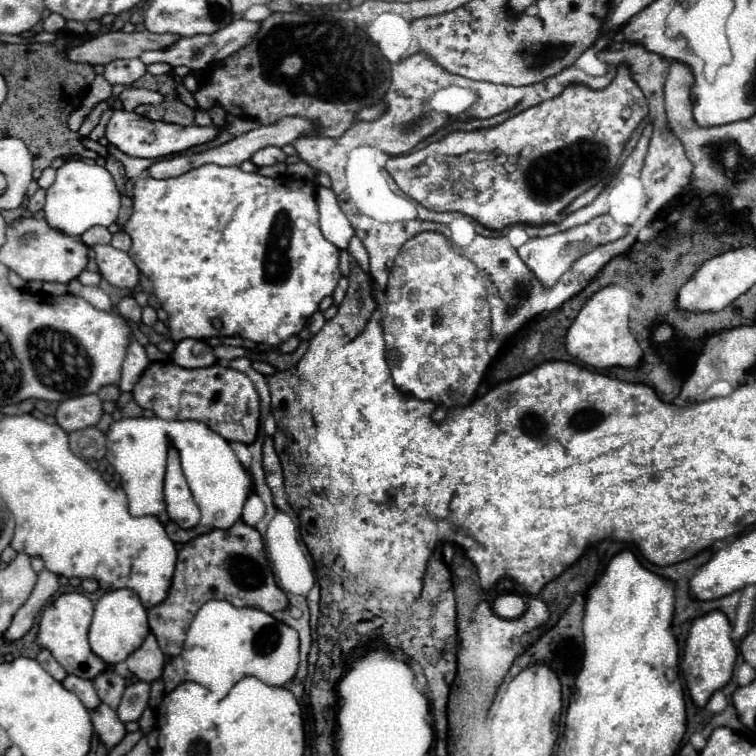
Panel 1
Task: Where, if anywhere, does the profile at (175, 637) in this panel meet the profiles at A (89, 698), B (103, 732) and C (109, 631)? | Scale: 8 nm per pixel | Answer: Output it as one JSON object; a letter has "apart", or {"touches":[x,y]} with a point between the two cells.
{"A":"apart","B":"apart","C":{"touches":[148,622]}}

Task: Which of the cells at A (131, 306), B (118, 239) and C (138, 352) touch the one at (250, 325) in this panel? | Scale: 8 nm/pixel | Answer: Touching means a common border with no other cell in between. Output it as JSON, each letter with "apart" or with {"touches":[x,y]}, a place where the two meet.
{"A":"apart","B":{"touches":[129,236]},"C":"apart"}

